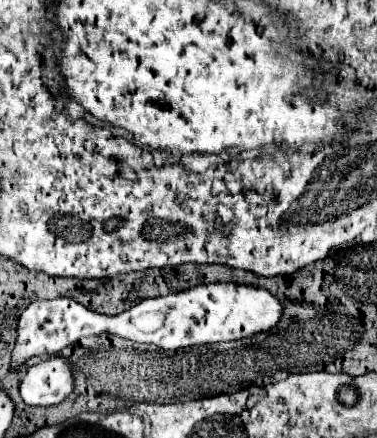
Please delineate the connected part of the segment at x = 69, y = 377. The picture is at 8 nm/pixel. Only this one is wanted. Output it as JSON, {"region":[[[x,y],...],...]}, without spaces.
{"region":[[[52,355],[48,361],[28,367],[20,381],[22,401],[30,407],[58,405],[76,389],[72,361],[64,355]]]}

